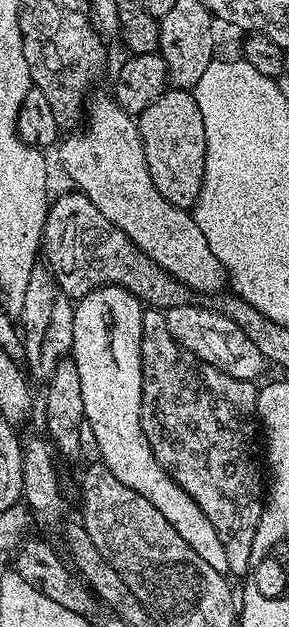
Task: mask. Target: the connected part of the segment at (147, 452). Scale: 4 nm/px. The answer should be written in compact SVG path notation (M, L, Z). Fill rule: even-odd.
M101 286L92 292L88 292L83 298L77 299L74 307L74 323L72 333L72 361L80 372L81 392L84 395L84 412L86 413L85 425L92 428L96 436L98 453L101 461L120 480L120 484L128 484L144 500L156 504L164 520L180 532L184 544L196 552L207 564L212 564L216 572L226 574L228 571L228 556L224 552L224 544L220 544L220 536L216 534L216 528L212 528L212 520L204 514L200 504L176 484L176 480L158 463L152 448L148 444L148 436L144 436L142 427L142 357L140 356L140 336L142 335L142 311L144 303L132 292L128 292L123 286Z

